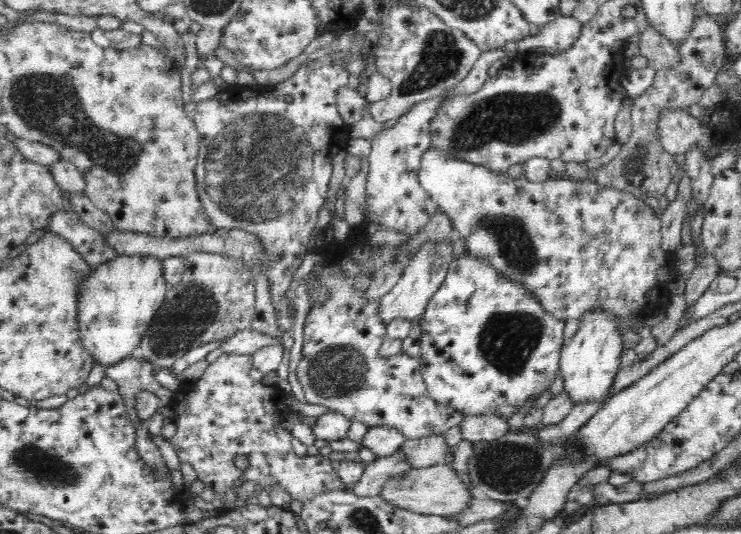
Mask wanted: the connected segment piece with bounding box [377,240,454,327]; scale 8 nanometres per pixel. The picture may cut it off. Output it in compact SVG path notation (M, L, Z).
M429 241L420 246L415 255L410 258L411 262L402 270L402 276L397 280L396 286L379 299L377 315L384 326L387 327L396 319L411 321L424 314L430 299L444 282L451 262L454 260L452 255L452 241Z

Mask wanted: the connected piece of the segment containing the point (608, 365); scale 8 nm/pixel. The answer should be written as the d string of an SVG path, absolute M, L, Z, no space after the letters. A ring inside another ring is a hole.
M600 310L589 311L580 320L576 334L563 346L559 373L564 379L564 392L575 407L604 403L612 396L623 349L618 322L618 319Z

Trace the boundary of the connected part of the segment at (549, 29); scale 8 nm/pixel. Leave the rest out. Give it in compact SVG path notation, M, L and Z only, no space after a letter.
M562 15L541 26L536 36L529 36L516 42L517 52L533 56L566 52L579 39L582 25L572 16Z

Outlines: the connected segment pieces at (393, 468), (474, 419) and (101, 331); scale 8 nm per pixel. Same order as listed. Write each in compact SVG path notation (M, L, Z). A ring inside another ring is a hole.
M401 450L394 452L392 456L376 457L370 464L365 465L360 480L349 489L358 498L376 497L383 492L389 480L408 470L410 468Z
M494 415L466 416L460 422L464 441L476 445L480 442L499 440L509 432L508 419Z
M120 255L114 262L92 265L92 274L80 288L80 340L96 364L111 367L138 355L148 324L166 300L161 260L148 255Z

